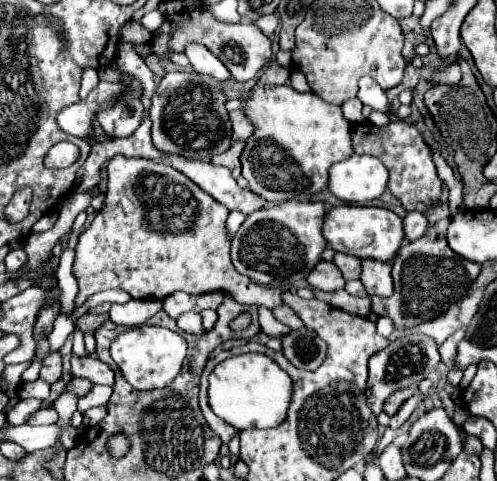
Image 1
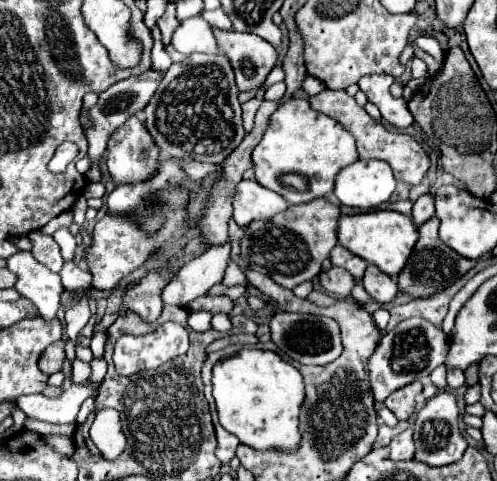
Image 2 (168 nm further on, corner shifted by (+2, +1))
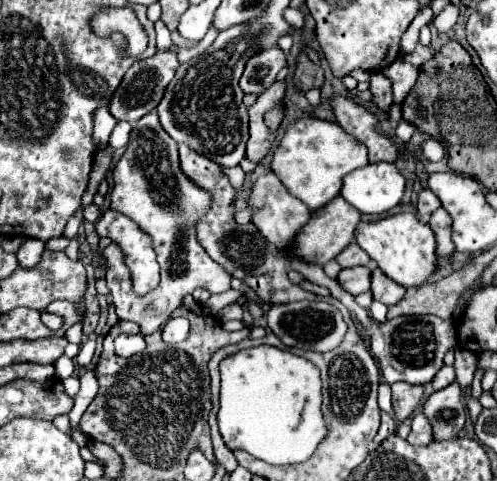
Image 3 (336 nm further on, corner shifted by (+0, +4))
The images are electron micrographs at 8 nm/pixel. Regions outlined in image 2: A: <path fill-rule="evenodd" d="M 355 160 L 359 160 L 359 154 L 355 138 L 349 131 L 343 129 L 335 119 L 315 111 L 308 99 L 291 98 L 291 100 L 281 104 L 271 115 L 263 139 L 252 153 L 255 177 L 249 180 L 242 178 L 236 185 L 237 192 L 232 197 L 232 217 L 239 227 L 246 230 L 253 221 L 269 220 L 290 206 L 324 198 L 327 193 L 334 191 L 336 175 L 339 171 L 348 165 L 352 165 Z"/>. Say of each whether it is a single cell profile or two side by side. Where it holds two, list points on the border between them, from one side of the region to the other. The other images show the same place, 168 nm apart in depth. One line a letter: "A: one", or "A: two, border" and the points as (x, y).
A: two, border (255, 177), (261, 184), (276, 192), (290, 205)

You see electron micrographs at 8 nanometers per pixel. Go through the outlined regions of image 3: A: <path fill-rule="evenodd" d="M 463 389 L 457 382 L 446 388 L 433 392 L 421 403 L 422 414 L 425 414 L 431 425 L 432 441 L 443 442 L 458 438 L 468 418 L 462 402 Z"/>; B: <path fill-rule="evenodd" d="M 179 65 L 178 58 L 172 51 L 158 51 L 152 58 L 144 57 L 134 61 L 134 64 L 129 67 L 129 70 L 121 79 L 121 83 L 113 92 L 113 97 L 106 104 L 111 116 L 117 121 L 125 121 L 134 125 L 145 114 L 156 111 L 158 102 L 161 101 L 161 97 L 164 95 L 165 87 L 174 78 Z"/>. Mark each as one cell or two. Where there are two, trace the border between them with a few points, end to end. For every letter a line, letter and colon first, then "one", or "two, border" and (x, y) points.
A: one
B: one

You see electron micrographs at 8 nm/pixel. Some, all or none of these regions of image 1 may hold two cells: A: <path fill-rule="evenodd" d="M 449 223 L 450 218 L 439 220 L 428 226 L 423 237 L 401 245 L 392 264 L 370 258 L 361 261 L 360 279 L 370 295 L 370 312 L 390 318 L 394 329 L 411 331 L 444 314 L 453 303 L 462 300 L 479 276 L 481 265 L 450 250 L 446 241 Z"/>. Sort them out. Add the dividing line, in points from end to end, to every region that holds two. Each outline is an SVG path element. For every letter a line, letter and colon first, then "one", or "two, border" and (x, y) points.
A: two, border (392, 264), (392, 293), (385, 297), (370, 295)

